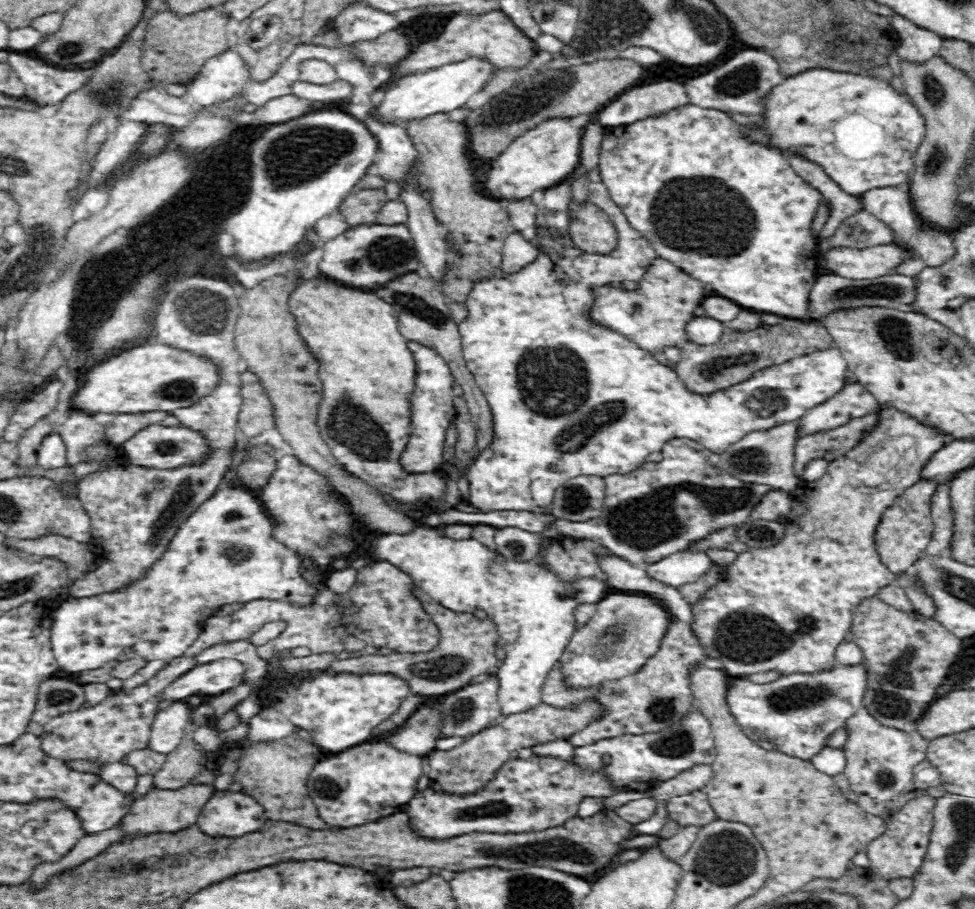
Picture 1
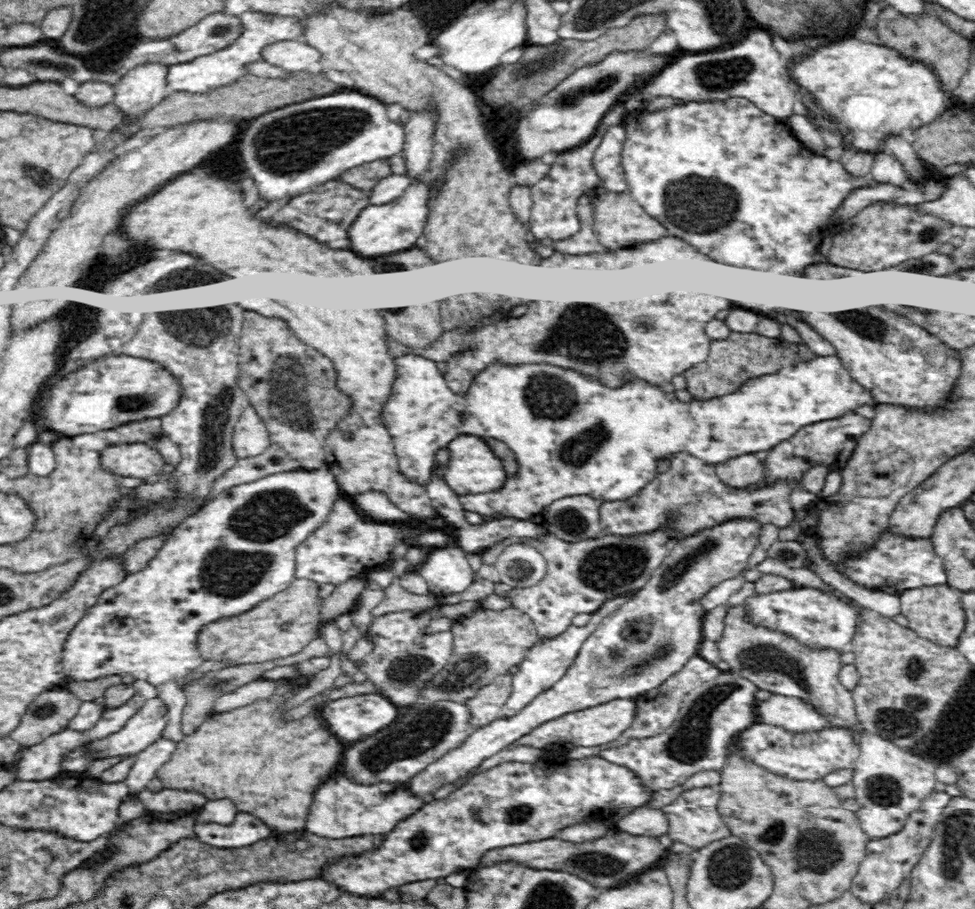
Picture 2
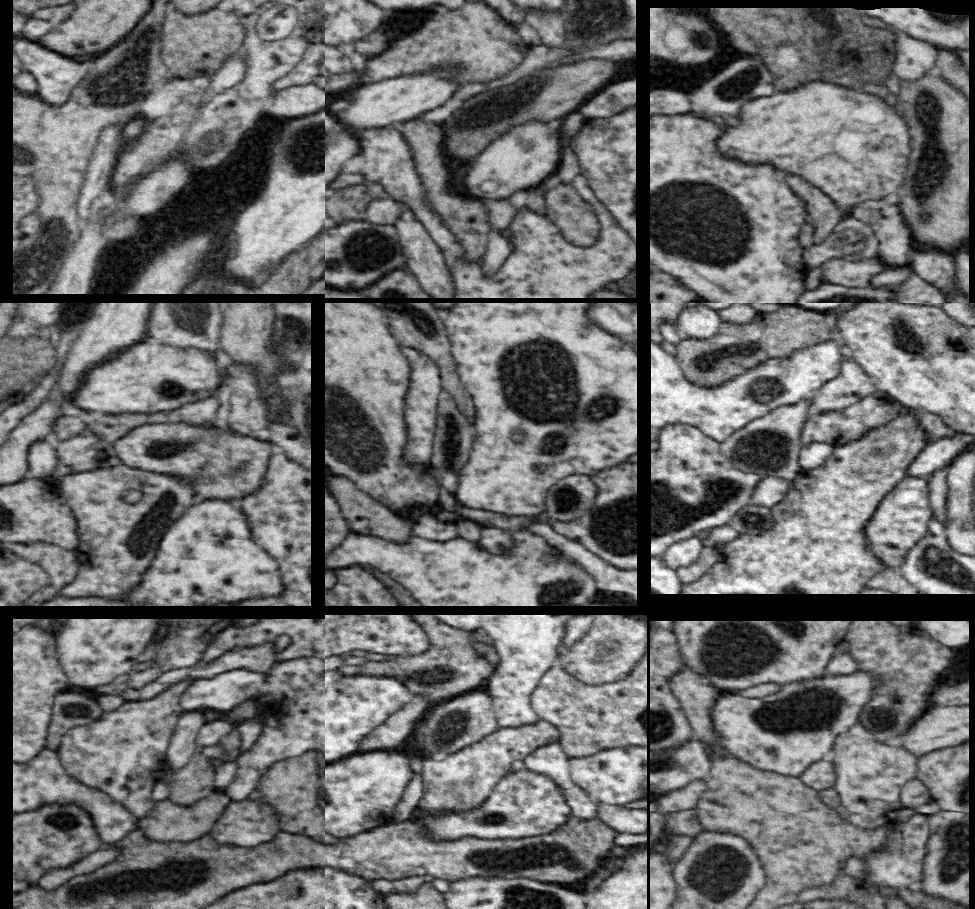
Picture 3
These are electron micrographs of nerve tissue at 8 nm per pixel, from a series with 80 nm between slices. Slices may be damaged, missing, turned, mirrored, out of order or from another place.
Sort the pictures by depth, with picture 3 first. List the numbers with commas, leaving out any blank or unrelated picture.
3, 1, 2

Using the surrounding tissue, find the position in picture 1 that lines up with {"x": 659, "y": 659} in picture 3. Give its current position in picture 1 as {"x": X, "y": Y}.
{"x": 666, "y": 645}

